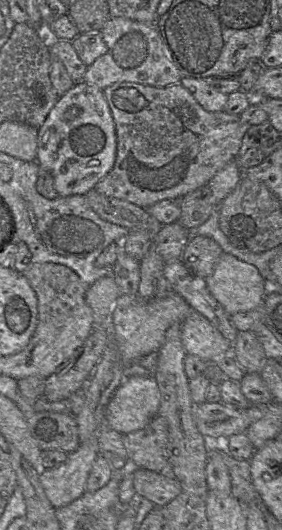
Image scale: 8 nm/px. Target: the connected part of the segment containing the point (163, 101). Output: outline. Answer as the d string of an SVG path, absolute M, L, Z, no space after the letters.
M130 82L114 83L103 89L103 95L114 120L116 158L110 172L93 187L93 190L144 209L162 200L182 198L205 186L227 163L235 160L242 139L251 127L241 120L240 115L205 110L180 83L167 87Z

